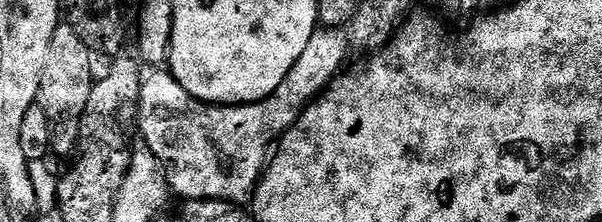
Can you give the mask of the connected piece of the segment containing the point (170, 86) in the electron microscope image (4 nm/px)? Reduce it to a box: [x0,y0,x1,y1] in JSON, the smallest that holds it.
[140,28,350,206]

